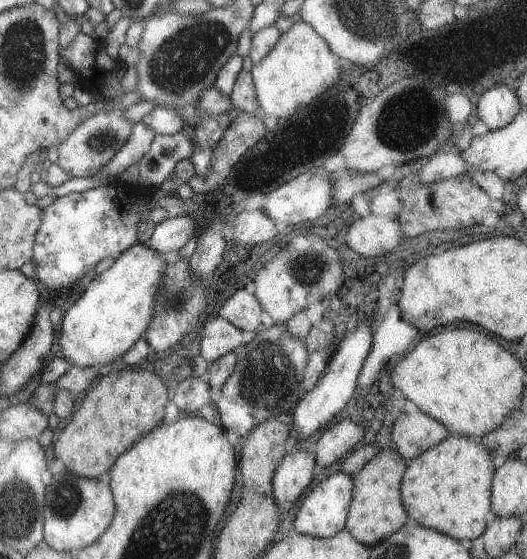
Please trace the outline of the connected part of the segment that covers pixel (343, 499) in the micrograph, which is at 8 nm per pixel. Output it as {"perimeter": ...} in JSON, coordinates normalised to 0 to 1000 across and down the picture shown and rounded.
{"perimeter":[[[639,843],[579,882],[579,891],[564,909],[554,948],[573,957],[620,962],[651,946],[668,889],[668,857],[662,850]]]}

